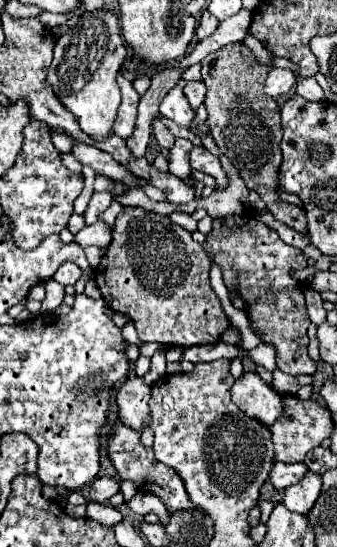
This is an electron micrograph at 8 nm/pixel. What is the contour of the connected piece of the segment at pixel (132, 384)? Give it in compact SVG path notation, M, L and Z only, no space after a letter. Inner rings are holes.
M142 377L126 379L116 393L120 419L132 429L142 431L142 423L150 423L148 401L150 401L150 385L146 385Z

